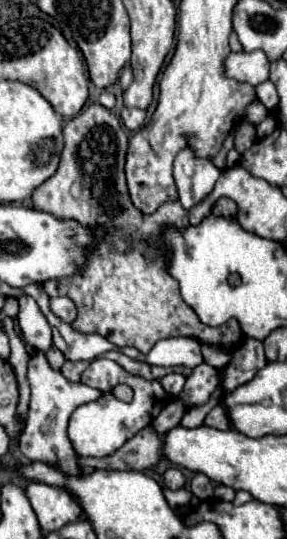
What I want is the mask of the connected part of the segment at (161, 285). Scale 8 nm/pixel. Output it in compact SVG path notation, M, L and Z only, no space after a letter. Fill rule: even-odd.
M92 104L64 126L60 166L52 178L34 190L34 208L52 212L58 218L74 218L84 226L108 224L110 232L106 242L90 250L82 274L46 281L44 291L48 294L49 287L52 291L49 297L68 296L76 304L78 316L72 322L74 330L100 334L118 348L134 346L146 354L158 340L172 336L190 336L202 344L220 348L224 332L224 352L236 350L240 340L244 342L238 322L230 320L218 328L204 326L196 318L196 312L180 298L178 282L168 276L168 252L164 252L160 230L162 224L178 224L178 216L182 214L176 212L176 200L164 202L154 214L142 214L134 208L124 178L126 148L128 136L120 120L100 104ZM72 182L82 184L80 198L70 194Z

